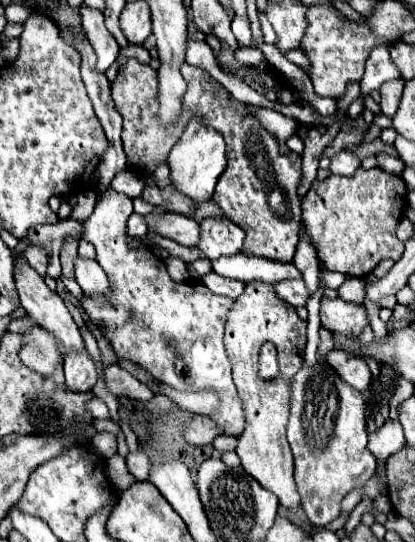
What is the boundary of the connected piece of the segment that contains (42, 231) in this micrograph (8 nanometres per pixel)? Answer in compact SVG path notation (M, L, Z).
M62 219L54 225L38 225L34 229L28 230L26 239L30 245L40 244L42 247L48 249L48 255L50 255L50 261L48 261L48 271L46 275L58 279L60 277L60 247L64 243L64 239L72 233L82 233L82 223L76 223L76 221L70 221L70 219Z

